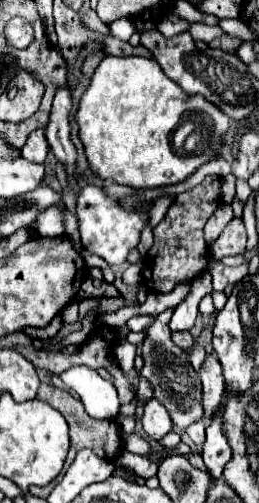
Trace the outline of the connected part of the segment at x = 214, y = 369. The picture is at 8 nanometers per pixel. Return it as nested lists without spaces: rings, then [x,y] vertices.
[[[214,352],[206,356],[206,360],[200,368],[200,378],[202,378],[202,386],[204,386],[204,400],[202,400],[204,412],[206,412],[206,416],[212,416],[212,412],[216,412],[216,408],[222,402],[222,396],[226,392],[222,368],[220,368],[220,362]]]

